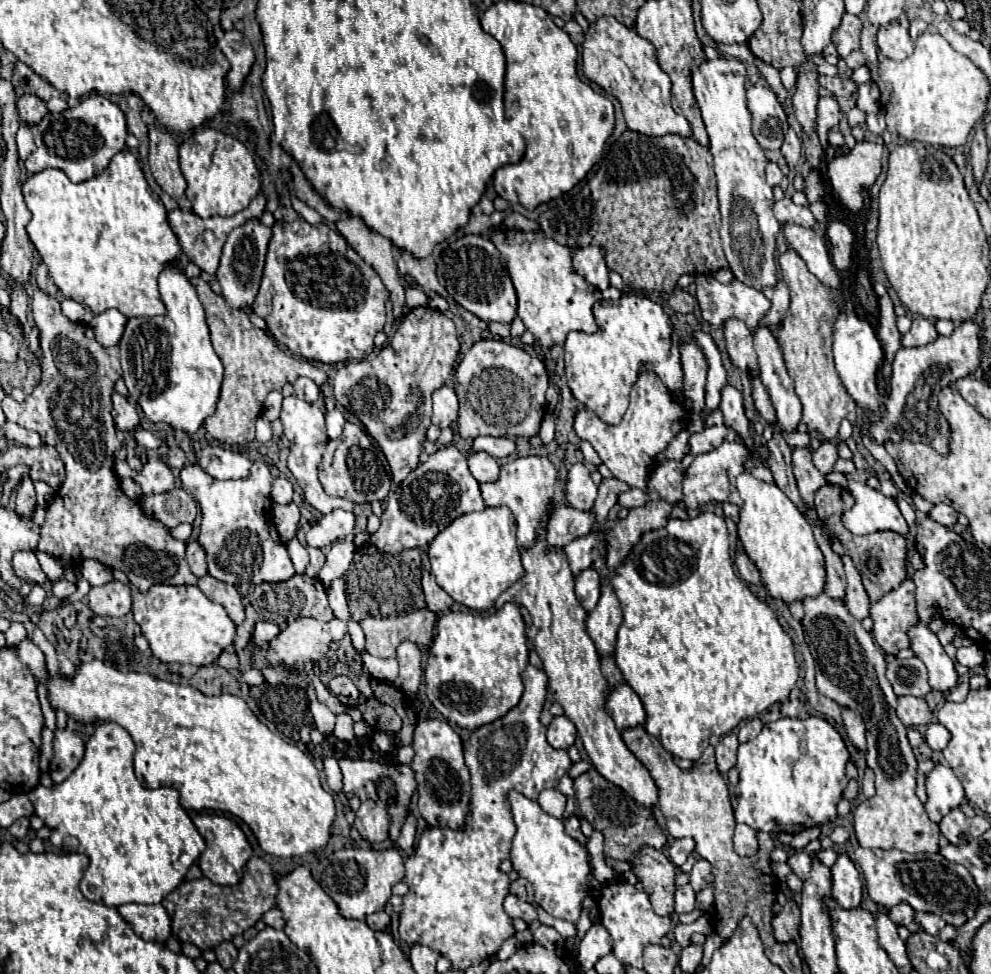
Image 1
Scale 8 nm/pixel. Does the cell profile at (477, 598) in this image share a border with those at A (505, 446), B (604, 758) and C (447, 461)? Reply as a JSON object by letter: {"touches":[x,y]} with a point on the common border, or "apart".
{"A":"apart","B":{"touches":[513,583]},"C":{"touches":[451,522]}}

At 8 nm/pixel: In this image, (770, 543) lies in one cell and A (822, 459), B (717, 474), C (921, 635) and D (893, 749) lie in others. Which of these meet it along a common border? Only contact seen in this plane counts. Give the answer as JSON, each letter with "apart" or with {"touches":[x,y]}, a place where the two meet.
{"A":"apart","B":{"touches":[736,488]},"C":"apart","D":{"touches":[815,595]}}

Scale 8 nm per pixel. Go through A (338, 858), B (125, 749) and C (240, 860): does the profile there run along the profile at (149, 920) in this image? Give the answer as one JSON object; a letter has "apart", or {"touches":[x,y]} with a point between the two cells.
{"A":"apart","B":{"touches":[138,903]},"C":"apart"}

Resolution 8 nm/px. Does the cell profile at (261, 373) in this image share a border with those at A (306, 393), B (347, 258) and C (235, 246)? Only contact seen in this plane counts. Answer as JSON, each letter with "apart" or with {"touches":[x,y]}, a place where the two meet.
{"A":{"touches":[303,375]},"B":{"touches":[288,349]},"C":{"touches":[229,304]}}

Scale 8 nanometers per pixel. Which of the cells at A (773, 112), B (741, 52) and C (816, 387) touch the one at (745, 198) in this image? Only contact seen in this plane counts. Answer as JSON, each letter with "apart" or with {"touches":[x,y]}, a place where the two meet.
{"A":{"touches":[752,120]},"B":{"touches":[734,57]},"C":{"touches":[777,264]}}

